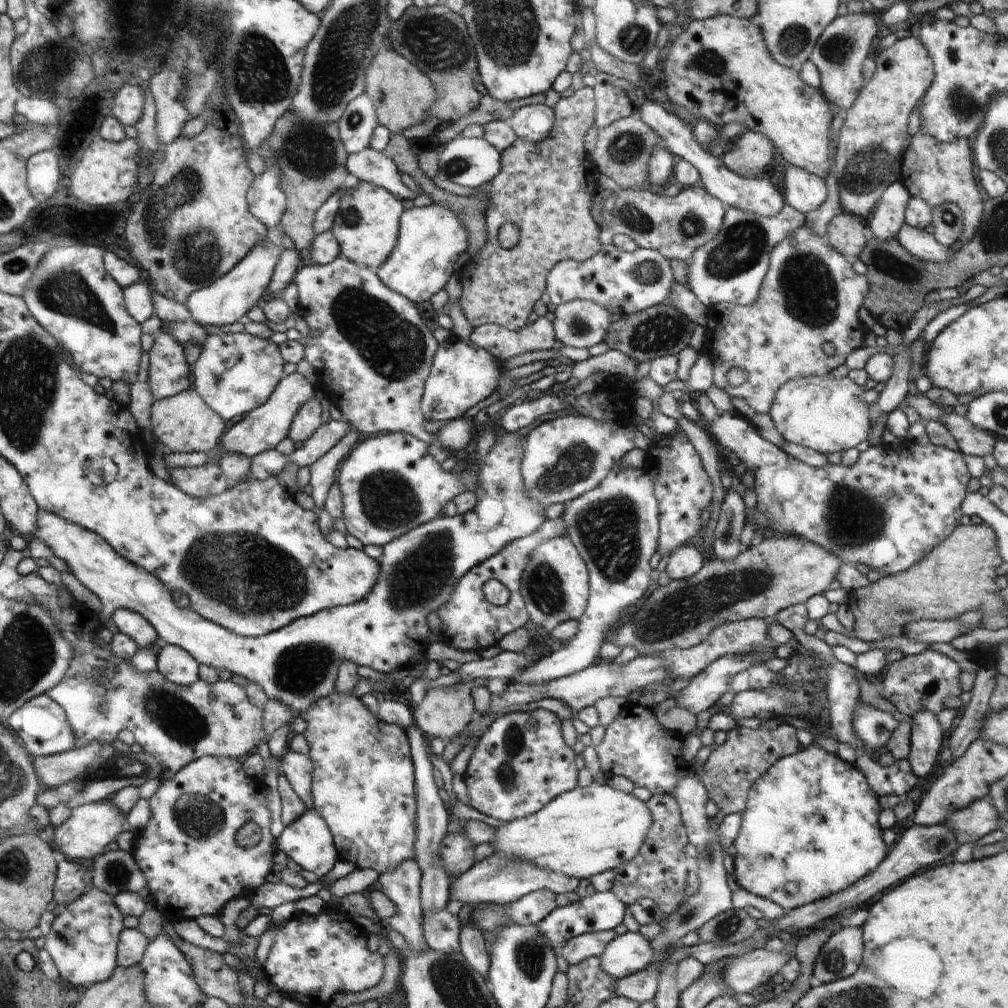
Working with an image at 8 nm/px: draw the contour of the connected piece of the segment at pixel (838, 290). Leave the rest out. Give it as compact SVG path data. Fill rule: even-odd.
M805 224L800 226L792 236L784 238L782 242L778 242L769 256L769 267L764 280L762 281L762 288L760 288L760 294L758 294L758 300L751 304L750 306L742 306L734 303L722 301L718 304L715 304L712 307L708 308L709 322L705 324L705 333L704 333L704 354L706 354L710 359L713 366L713 385L718 386L722 390L726 390L731 397L741 397L746 400L747 404L754 408L755 412L769 412L770 406L773 404L773 399L776 397L778 391L781 390L781 387L785 383L788 383L789 380L794 380L797 378L808 378L809 376L824 376L828 375L829 372L832 372L834 368L848 362L848 357L850 356L853 350L856 348L864 348L866 342L864 342L864 326L860 324L858 320L858 310L862 306L862 302L865 302L866 295L868 292L868 278L865 275L857 273L853 266L852 260L845 257L839 253L836 249L831 248L829 242L825 238L820 238L817 235L814 235L810 228ZM824 342L833 342L834 343L834 354L828 356L822 350L822 344ZM732 368L742 368L748 372L748 378L744 384L740 386L733 386L728 382L726 374L732 370Z

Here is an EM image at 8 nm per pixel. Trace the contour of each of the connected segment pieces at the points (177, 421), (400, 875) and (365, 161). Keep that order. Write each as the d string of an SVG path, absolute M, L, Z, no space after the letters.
M189 389L178 396L155 401L151 413L153 432L160 443L171 452L207 453L216 450L216 446L220 446L220 440L228 430L228 422L224 422L224 418L202 398L197 389Z
M414 858L406 859L398 864L392 872L380 874L377 886L396 905L396 914L389 918L388 924L392 930L399 932L410 942L418 952L426 952L429 946L422 932L424 931L424 917L422 916L423 906L421 904L421 879L422 871L420 865Z
M369 146L360 152L349 154L345 165L355 180L385 188L407 204L422 195L402 183L401 173L392 158L388 158L383 152L372 150Z

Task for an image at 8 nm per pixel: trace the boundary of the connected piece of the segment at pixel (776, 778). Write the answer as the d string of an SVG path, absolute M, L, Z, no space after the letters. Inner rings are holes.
M815 742L810 744L810 746L806 746L806 748L802 747L800 752L785 756L784 759L781 759L774 765L766 775L758 780L756 786L751 791L746 810L742 813L740 832L738 832L738 836L733 842L736 847L736 854L733 856L733 878L744 894L758 895L764 898L764 900L775 902L784 910L794 910L811 902L828 898L831 894L838 894L838 892L850 888L854 882L858 882L858 880L870 874L880 862L884 862L888 848L882 842L882 828L880 828L880 824L874 830L874 822L876 822L878 814L880 814L880 804L878 804L878 800L874 800L873 788L870 788L869 781L866 780L865 773L861 769L856 767L855 764L848 764L846 761L843 761L838 755L827 752Z

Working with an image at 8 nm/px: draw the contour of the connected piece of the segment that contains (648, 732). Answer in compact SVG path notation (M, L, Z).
M624 702L618 718L605 728L602 742L595 746L595 749L599 758L599 768L606 776L618 774L628 778L636 787L647 788L653 795L673 796L681 780L698 780L705 771L702 764L696 760L685 760L683 747L682 737L678 732L672 732L660 725L649 706Z

